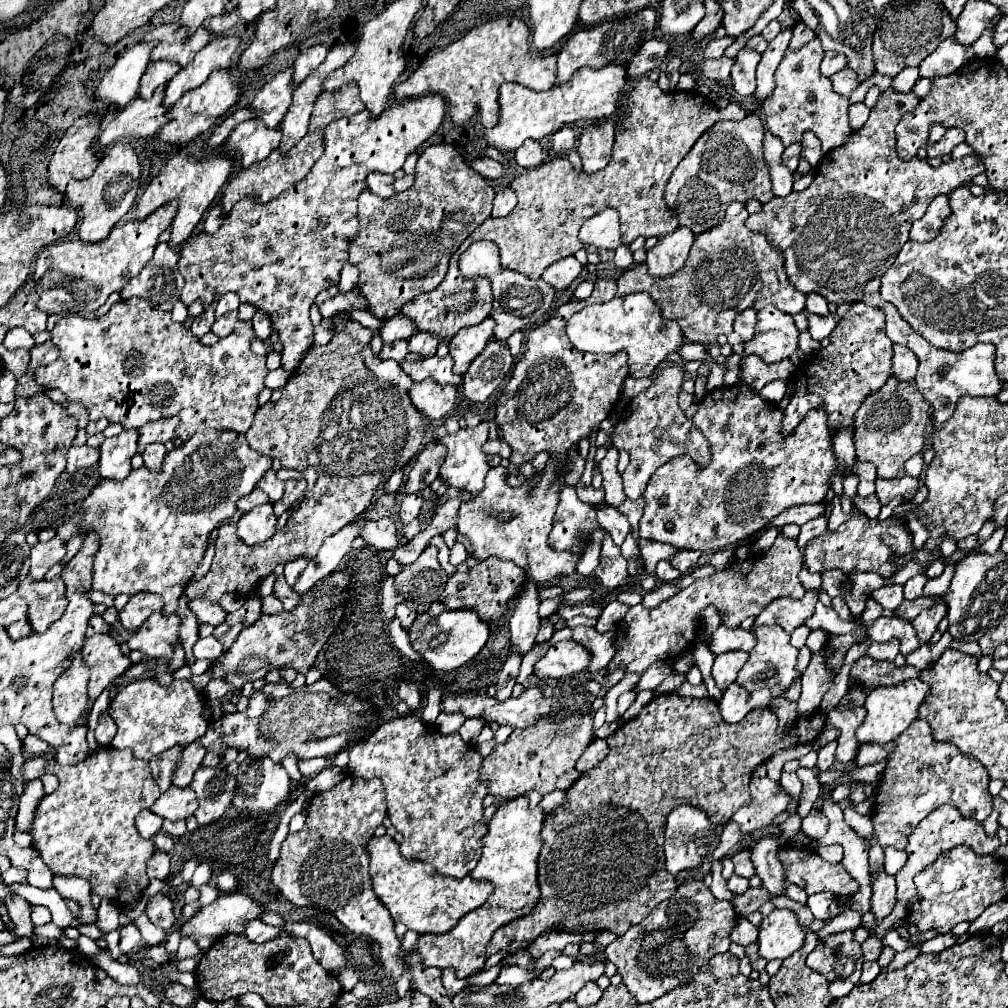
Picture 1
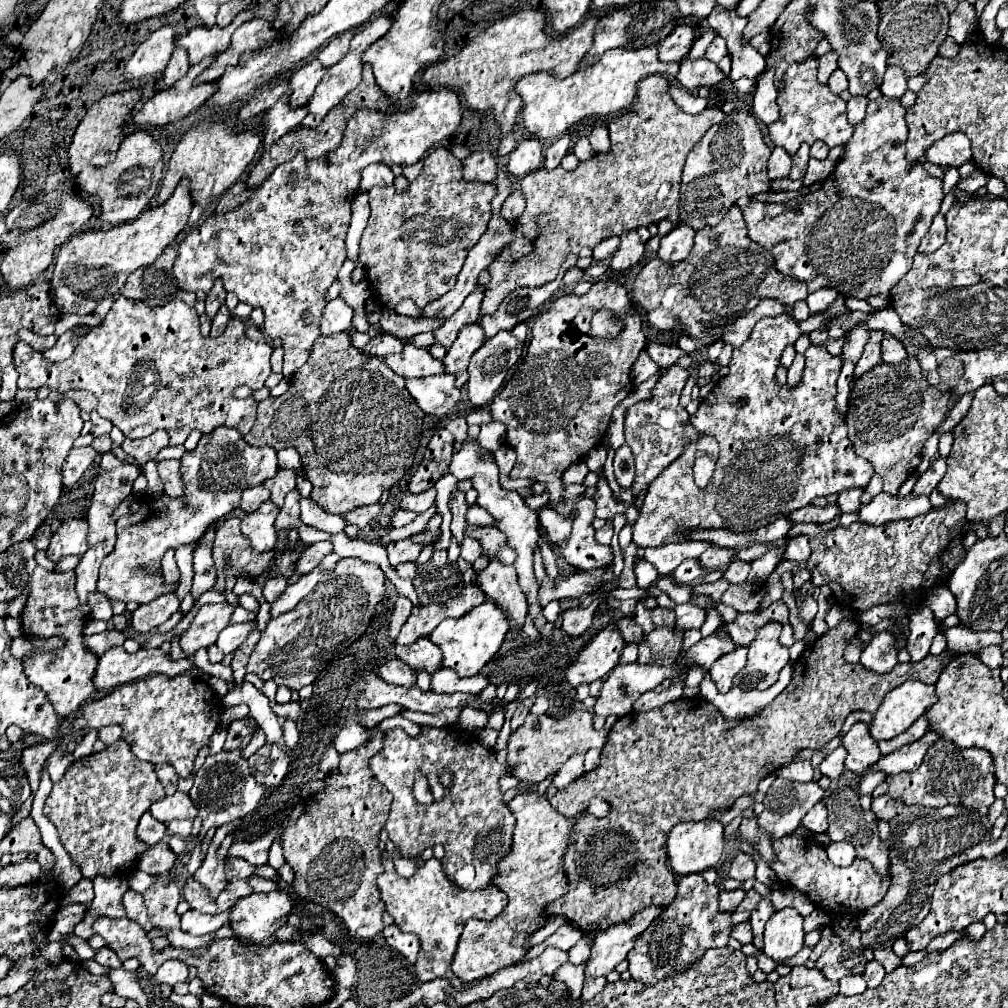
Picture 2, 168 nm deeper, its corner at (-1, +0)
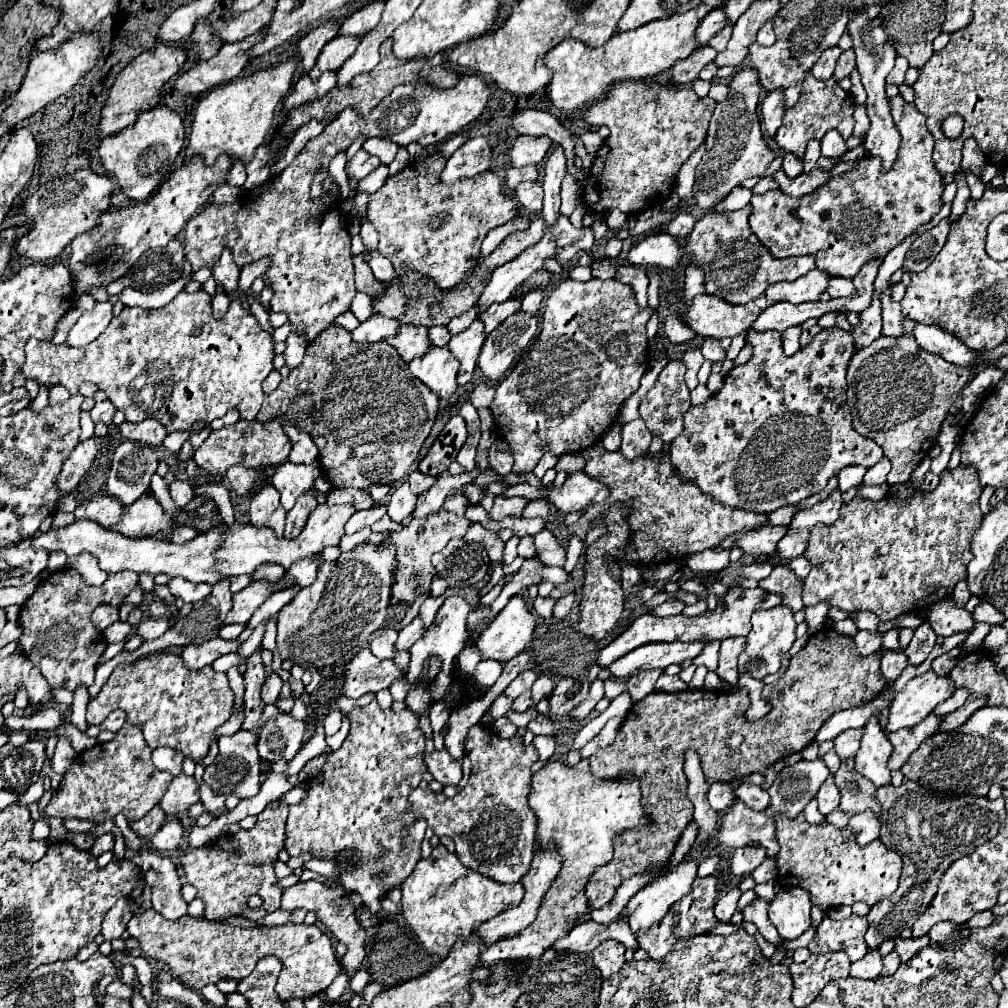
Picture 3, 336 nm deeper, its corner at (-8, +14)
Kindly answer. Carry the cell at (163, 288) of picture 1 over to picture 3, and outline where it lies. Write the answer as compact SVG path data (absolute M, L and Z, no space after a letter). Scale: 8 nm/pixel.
M174 238L168 242L168 246L160 250L148 250L136 262L136 266L130 270L128 276L122 276L108 286L108 294L118 294L126 286L132 286L134 290L140 292L160 290L182 276L184 260L186 258L182 244Z

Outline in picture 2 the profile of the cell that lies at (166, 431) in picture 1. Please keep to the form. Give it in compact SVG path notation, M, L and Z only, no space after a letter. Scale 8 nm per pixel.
M157 430L149 438L137 438L137 440L125 438L125 442L121 446L127 454L135 456L139 464L145 464L149 460L155 460L155 456L161 448L169 446L169 434L165 430Z

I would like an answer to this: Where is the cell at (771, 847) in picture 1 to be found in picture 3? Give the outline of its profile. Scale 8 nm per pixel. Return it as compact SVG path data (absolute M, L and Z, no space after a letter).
M742 784L738 790L736 790L738 798L750 806L752 810L764 810L768 804L770 804L770 796L766 790L762 790L760 786L748 786L748 784Z

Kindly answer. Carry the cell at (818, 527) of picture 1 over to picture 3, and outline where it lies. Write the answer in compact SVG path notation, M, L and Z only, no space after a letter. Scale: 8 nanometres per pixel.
M806 528L796 534L786 534L778 542L778 556L784 560L794 560L796 556L802 556L808 548L808 538L810 538L810 530Z

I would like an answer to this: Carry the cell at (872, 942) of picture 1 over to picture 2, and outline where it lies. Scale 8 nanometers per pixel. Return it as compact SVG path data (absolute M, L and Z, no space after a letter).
M885 948L885 950L875 950L875 960L881 962L885 966L887 972L893 972L895 968L899 968L903 964L903 958L897 956L893 950Z

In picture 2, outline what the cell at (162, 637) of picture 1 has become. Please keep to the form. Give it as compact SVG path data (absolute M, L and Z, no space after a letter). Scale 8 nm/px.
M205 604L199 608L193 624L187 632L181 634L181 648L187 656L191 656L199 648L209 648L217 642L219 632L229 626L231 614L235 606L233 604Z

